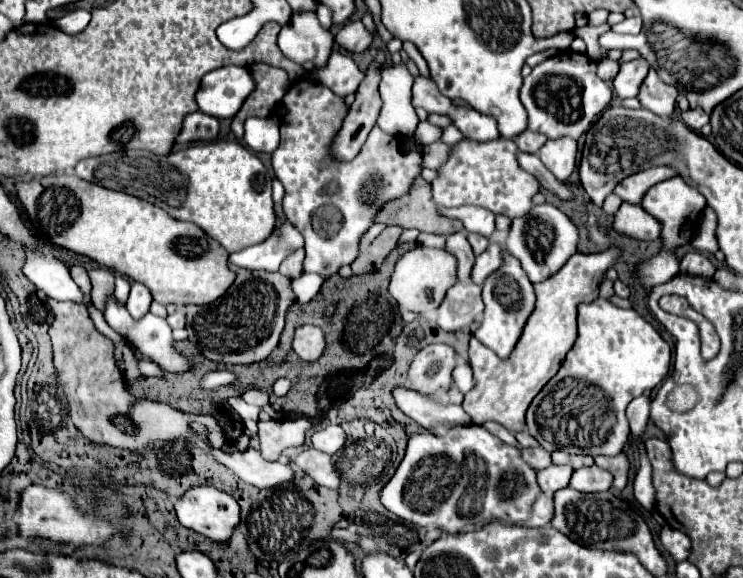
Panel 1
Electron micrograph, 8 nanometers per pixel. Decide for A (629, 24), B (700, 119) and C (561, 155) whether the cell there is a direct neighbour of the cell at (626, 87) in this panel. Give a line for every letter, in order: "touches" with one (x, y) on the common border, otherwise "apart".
A: apart
B: apart
C: apart

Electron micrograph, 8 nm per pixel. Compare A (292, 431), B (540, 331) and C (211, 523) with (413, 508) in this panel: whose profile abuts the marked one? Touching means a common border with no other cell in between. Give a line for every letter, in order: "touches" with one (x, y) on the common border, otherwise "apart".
A: apart
B: touches (464, 425)
C: apart

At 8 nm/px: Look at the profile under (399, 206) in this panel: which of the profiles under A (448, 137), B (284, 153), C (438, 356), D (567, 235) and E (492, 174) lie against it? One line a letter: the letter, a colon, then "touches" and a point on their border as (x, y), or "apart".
A: apart
B: touches (394, 198)
C: apart
D: apart
E: touches (431, 195)

